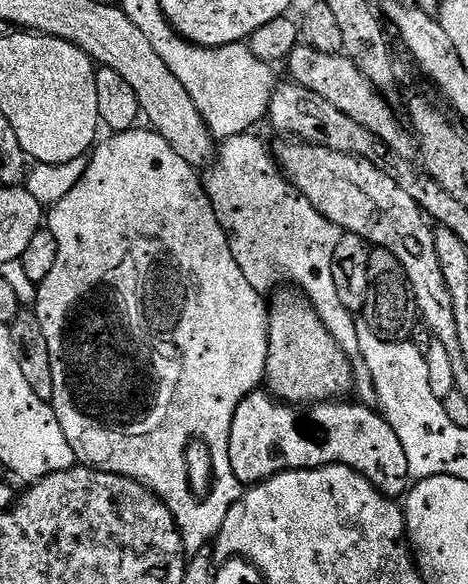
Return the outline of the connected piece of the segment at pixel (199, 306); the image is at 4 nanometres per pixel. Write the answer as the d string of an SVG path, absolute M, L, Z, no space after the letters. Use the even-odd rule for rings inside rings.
M142 128L114 133L106 142L103 140L89 154L84 177L49 210L48 227L52 235L56 235L58 250L56 264L52 266L48 279L37 286L36 312L44 331L44 339L48 343L48 351L52 355L54 414L75 458L83 466L124 475L151 489L172 511L187 554L193 555L207 548L217 538L224 519L230 514L230 508L242 500L244 482L236 479L232 471L228 443L236 407L240 407L244 398L255 392L266 379L270 311L267 298L252 287L240 269L240 263L232 255L226 233L206 198L206 187L199 170L180 159L180 155L176 155L173 147L159 133L155 133L153 128Z

